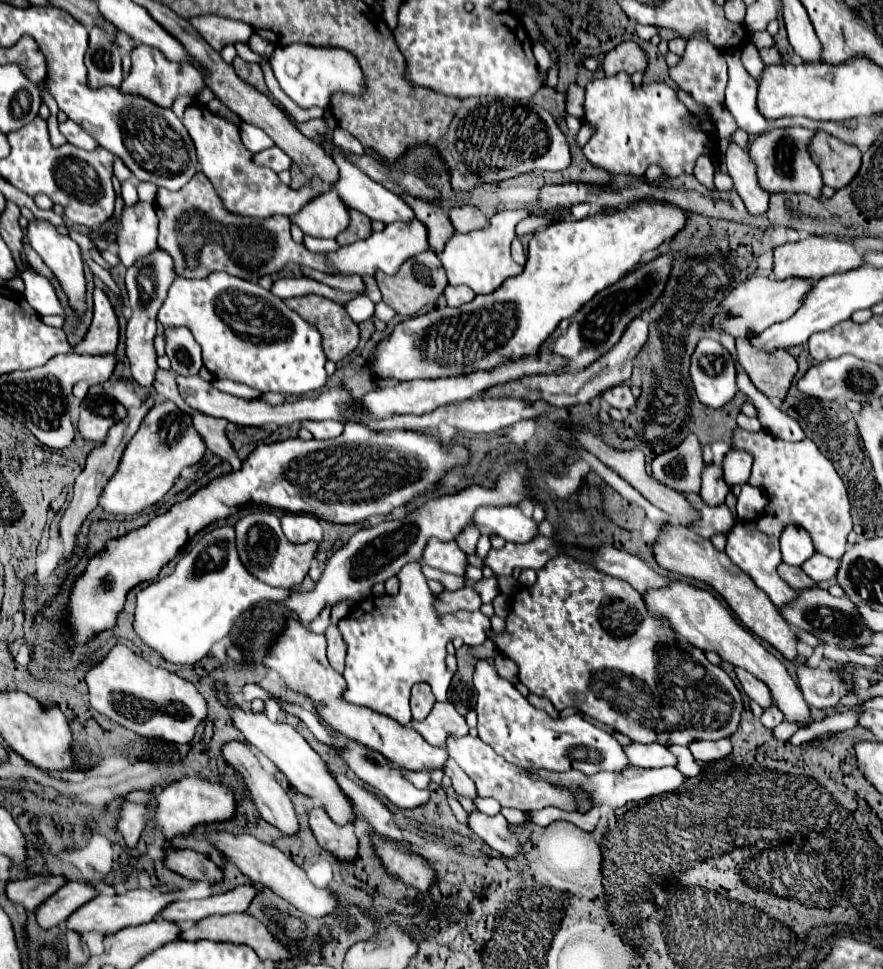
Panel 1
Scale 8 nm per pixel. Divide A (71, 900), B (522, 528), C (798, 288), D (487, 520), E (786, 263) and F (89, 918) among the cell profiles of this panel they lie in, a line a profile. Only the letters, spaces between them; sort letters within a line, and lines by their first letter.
A
B D
C
E
F

